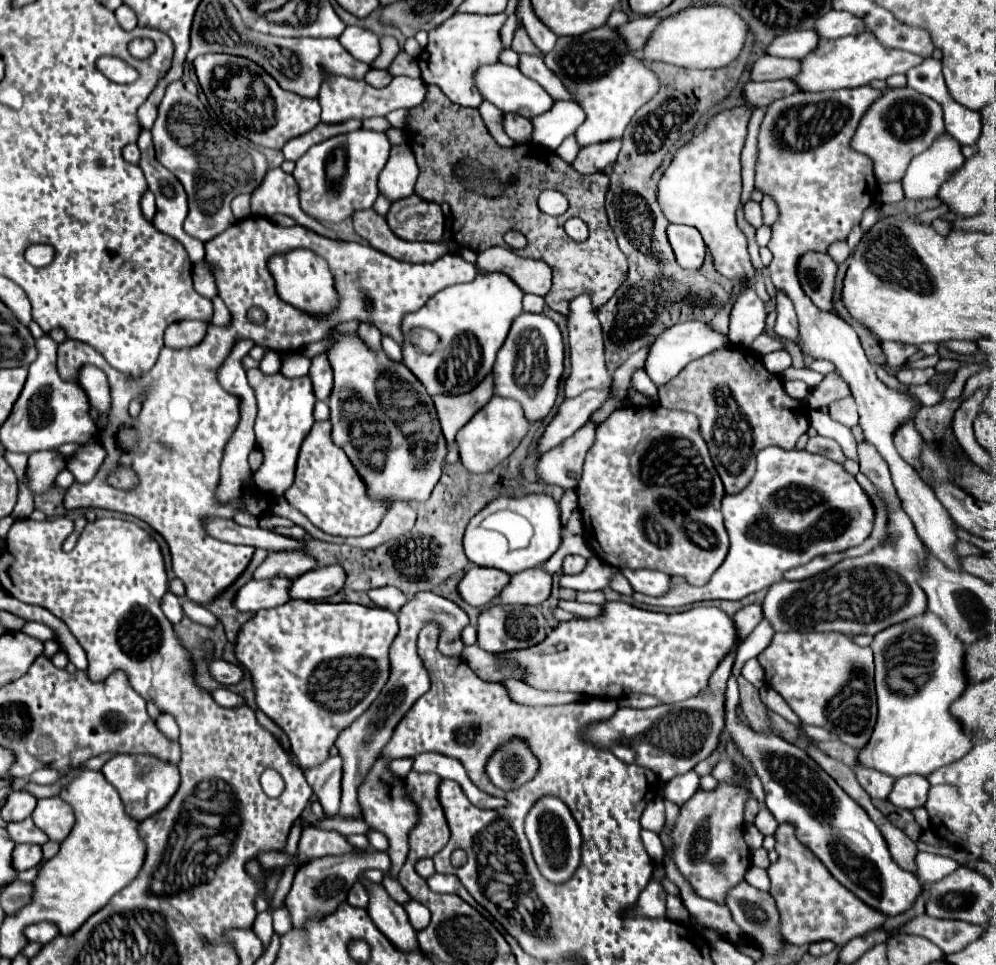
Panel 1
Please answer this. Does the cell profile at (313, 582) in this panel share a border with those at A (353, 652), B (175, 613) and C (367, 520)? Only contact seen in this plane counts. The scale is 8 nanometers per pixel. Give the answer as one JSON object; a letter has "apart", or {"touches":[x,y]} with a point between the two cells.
{"A":{"touches":[310,600]},"B":"apart","C":"apart"}

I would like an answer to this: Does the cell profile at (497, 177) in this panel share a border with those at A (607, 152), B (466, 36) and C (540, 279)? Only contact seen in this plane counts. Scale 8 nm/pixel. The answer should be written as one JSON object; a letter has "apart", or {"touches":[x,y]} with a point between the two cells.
{"A":{"touches":[585,174]},"B":{"touches":[450,99]},"C":{"touches":[541,261]}}

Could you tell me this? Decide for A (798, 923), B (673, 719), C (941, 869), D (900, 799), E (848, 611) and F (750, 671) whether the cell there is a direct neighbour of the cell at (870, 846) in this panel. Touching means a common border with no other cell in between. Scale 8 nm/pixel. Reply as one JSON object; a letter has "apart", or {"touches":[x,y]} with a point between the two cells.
{"A":{"touches":[829,872]},"B":{"touches":[725,694]},"C":{"touches":[919,880]},"D":"apart","E":{"touches":[770,624]},"F":{"touches":[744,663]}}

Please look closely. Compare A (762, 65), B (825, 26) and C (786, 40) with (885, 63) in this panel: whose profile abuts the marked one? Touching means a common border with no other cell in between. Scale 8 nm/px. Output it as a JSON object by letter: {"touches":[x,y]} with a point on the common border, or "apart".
{"A":{"touches":[799,69]},"B":{"touches":[843,36]},"C":{"touches":[811,50]}}

